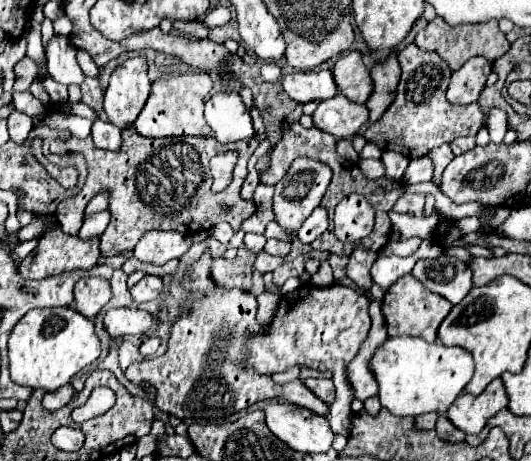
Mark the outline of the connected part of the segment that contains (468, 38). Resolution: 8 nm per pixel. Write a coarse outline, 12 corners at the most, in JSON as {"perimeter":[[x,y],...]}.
{"perimeter":[[436,17],[414,41],[452,71],[470,57],[492,65],[510,43],[498,21],[450,27]]}

